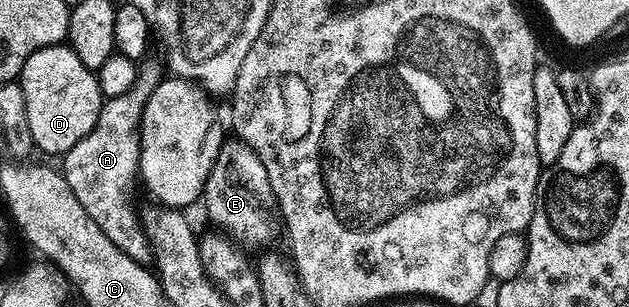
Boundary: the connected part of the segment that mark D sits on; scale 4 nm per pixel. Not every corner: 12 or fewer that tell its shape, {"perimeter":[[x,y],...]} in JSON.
{"perimeter":[[66,45],[18,77],[35,147],[66,155],[97,125],[96,72]]}

